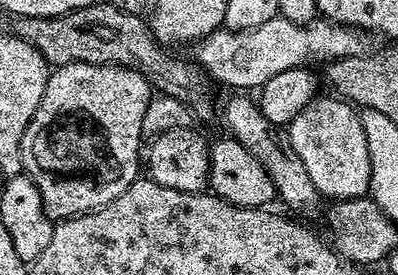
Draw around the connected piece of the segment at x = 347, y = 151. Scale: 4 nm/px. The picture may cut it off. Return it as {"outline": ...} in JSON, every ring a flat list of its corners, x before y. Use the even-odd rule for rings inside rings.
{"outline":[[318,96,305,106,289,122,287,131,291,140,291,148,295,148,299,160,307,167,307,176,311,176,311,184,315,184,318,195,329,197,329,200,343,198,364,198,369,194,369,177,371,176,371,160,367,140,363,132,360,113,350,103,340,97,324,98]]}

